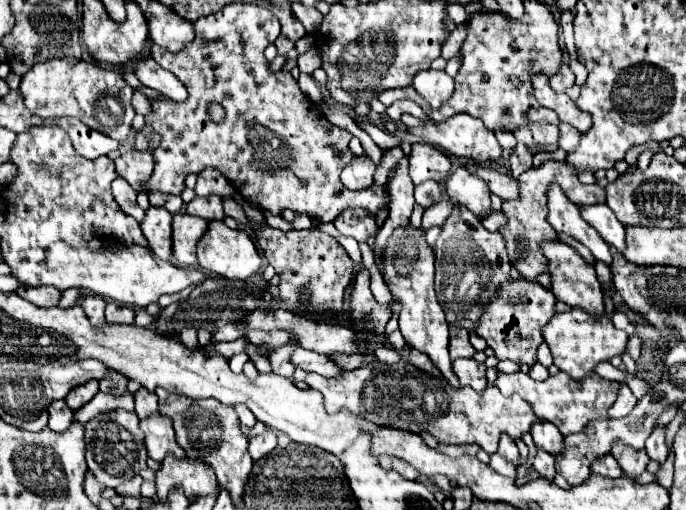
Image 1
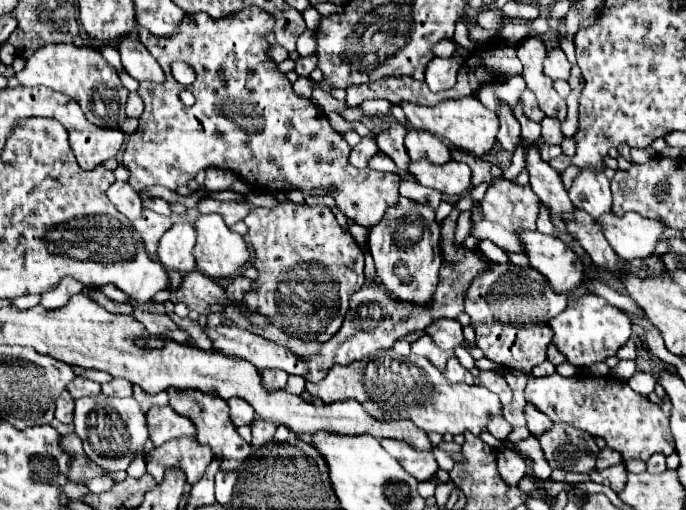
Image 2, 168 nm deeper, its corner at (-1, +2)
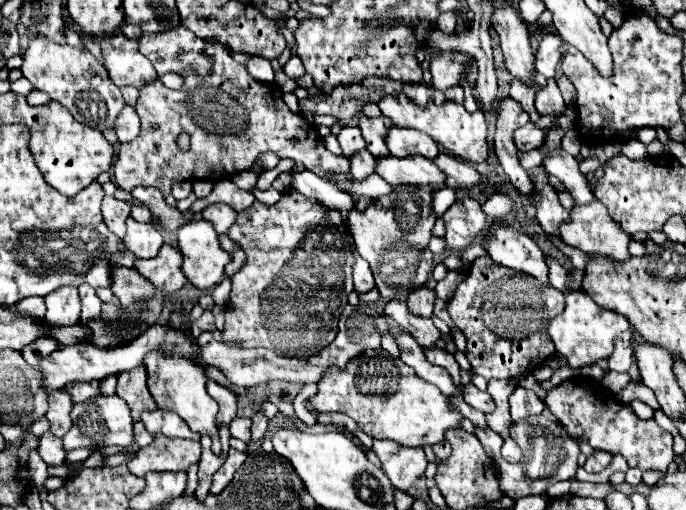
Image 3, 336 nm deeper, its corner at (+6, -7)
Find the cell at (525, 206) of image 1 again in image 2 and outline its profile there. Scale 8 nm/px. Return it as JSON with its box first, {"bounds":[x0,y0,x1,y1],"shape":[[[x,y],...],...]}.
{"bounds":[470,177,540,253],"shape":[[[498,177],[486,191],[484,199],[472,207],[472,229],[470,235],[478,241],[490,239],[504,251],[522,253],[522,247],[518,247],[518,235],[514,231],[518,229],[536,229],[536,217],[538,217],[538,203],[540,199],[534,195],[534,191],[526,185],[514,185],[512,181],[506,181],[504,177]]]}

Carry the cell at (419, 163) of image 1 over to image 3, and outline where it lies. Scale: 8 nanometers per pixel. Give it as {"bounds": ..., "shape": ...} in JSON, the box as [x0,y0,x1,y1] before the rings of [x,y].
{"bounds":[385,128,439,160],"shape":[[[391,128],[385,136],[387,148],[391,150],[393,156],[405,158],[405,156],[413,156],[413,154],[421,154],[429,160],[435,160],[439,154],[439,148],[435,144],[435,140],[431,140],[431,136],[423,134],[423,132],[415,132],[409,128]]]}

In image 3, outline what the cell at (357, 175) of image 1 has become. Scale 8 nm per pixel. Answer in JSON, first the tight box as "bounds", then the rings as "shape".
{"bounds":[337,126,365,158],"shape":[[[343,126],[343,130],[337,134],[337,140],[343,148],[343,156],[347,156],[347,158],[355,156],[357,152],[361,152],[365,148],[363,136],[357,126]]]}

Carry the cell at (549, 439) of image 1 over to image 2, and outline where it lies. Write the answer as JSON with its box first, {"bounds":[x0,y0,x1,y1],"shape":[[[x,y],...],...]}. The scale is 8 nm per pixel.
{"bounds":[524,403,552,435],"shape":[[[526,403],[526,407],[524,407],[524,417],[526,417],[528,429],[532,431],[532,435],[538,435],[538,433],[546,431],[546,429],[552,425],[552,421],[550,421],[542,411],[538,411],[532,403]]]}

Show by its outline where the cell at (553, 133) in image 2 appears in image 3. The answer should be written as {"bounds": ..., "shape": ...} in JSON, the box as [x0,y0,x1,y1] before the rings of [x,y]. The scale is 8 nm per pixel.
{"bounds":[515,124,545,152],"shape":[[[527,124],[515,132],[515,142],[521,152],[529,152],[533,148],[539,148],[545,142],[545,132],[541,128],[535,128],[535,124]]]}

